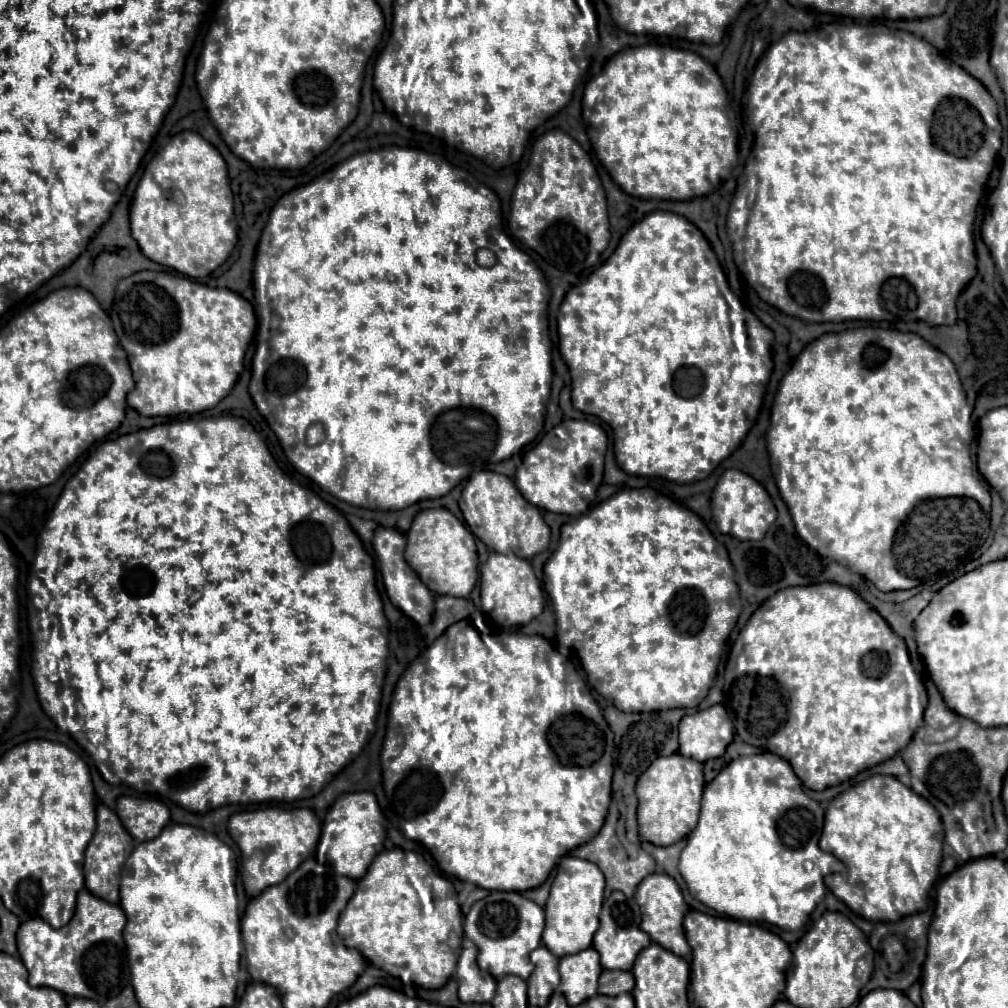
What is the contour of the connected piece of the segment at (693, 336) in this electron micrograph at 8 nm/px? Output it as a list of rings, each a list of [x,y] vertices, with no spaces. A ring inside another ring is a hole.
[[[650,212],[646,218],[642,218],[636,226],[632,226],[620,240],[614,254],[596,268],[586,282],[570,288],[560,304],[558,310],[558,338],[560,338],[560,354],[564,362],[568,364],[570,376],[572,376],[572,404],[576,410],[584,414],[598,416],[602,422],[606,422],[614,432],[614,454],[620,464],[620,468],[634,476],[660,476],[670,482],[686,484],[694,480],[708,478],[714,468],[728,458],[736,446],[744,440],[746,432],[754,424],[758,410],[762,404],[765,388],[768,386],[773,361],[770,348],[774,342],[774,332],[764,326],[752,311],[741,303],[739,298],[729,287],[726,275],[720,266],[715,253],[707,239],[700,230],[686,220],[684,216],[678,216],[674,212]],[[702,328],[700,334],[700,346],[698,346],[698,334],[696,330]]]

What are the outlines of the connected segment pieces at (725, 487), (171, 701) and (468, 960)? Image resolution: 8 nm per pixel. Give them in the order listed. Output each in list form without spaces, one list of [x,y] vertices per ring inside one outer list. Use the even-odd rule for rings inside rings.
[[[726,470],[718,480],[712,494],[712,514],[720,532],[738,540],[762,540],[770,524],[776,520],[776,508],[768,492],[752,476],[740,470]]]
[[[219,415],[219,416],[216,416],[216,417],[200,417],[200,418],[190,418],[190,420],[182,420],[182,422],[172,422],[172,424],[160,424],[160,426],[152,426],[152,428],[146,428],[146,430],[138,430],[138,432],[132,432],[132,434],[124,434],[124,436],[120,436],[120,438],[116,438],[116,440],[106,440],[106,442],[102,442],[102,444],[100,444],[100,446],[98,446],[98,448],[96,448],[96,450],[94,450],[94,452],[92,452],[92,454],[90,454],[90,458],[88,458],[88,460],[86,460],[86,462],[84,462],[84,464],[82,464],[82,468],[80,468],[80,469],[79,469],[79,470],[78,470],[78,472],[76,472],[76,476],[74,476],[74,478],[72,478],[72,480],[70,480],[70,482],[68,482],[68,484],[66,484],[66,486],[64,486],[64,490],[62,490],[62,494],[60,494],[60,498],[58,498],[58,502],[56,502],[56,506],[54,506],[54,510],[52,510],[52,516],[50,516],[50,518],[49,518],[49,520],[48,520],[48,522],[47,522],[47,524],[46,524],[46,526],[45,526],[45,528],[44,528],[44,530],[43,530],[43,532],[42,532],[42,533],[41,533],[41,538],[40,538],[40,539],[41,539],[41,540],[40,540],[40,543],[42,543],[42,552],[44,552],[44,553],[42,553],[42,554],[38,554],[38,553],[37,553],[37,556],[36,556],[36,558],[35,558],[35,560],[34,560],[34,562],[33,562],[33,563],[32,563],[32,566],[31,566],[31,570],[30,570],[30,574],[32,574],[32,576],[30,576],[30,582],[31,582],[31,580],[32,580],[32,578],[33,578],[33,577],[35,577],[35,576],[38,576],[38,577],[39,577],[39,579],[40,579],[40,580],[41,580],[41,581],[42,581],[42,582],[43,582],[43,584],[44,584],[44,586],[46,586],[46,588],[48,588],[48,590],[50,590],[50,594],[52,594],[52,598],[54,598],[54,602],[52,602],[52,600],[50,600],[50,602],[48,602],[48,606],[46,606],[46,608],[45,608],[45,609],[42,609],[42,610],[40,610],[40,616],[39,616],[39,618],[40,618],[40,622],[38,622],[38,623],[39,623],[39,624],[40,624],[40,628],[41,628],[41,631],[42,631],[42,630],[43,630],[43,631],[42,631],[42,632],[41,632],[41,633],[40,633],[40,634],[38,634],[38,646],[36,646],[36,656],[34,656],[34,668],[32,668],[32,676],[34,676],[34,682],[36,682],[36,688],[38,688],[38,698],[40,698],[40,704],[42,704],[42,708],[44,708],[44,712],[46,712],[46,714],[48,714],[48,716],[50,716],[50,718],[54,718],[54,722],[56,722],[56,724],[60,724],[60,722],[64,722],[64,720],[62,720],[62,718],[60,718],[60,716],[62,716],[62,714],[64,714],[64,712],[70,712],[70,716],[76,716],[76,714],[78,714],[78,716],[76,716],[76,718],[74,718],[74,724],[72,724],[72,726],[70,726],[70,734],[72,734],[72,736],[74,736],[74,740],[76,740],[76,742],[78,742],[78,744],[80,744],[80,746],[82,746],[82,748],[84,748],[84,746],[86,746],[86,752],[88,752],[88,754],[90,754],[90,756],[92,756],[92,760],[94,760],[94,762],[96,762],[96,768],[98,768],[98,770],[100,770],[100,774],[102,774],[102,776],[104,776],[104,780],[106,780],[106,782],[110,782],[110,784],[128,784],[128,786],[134,786],[134,788],[136,788],[136,790],[140,790],[140,792],[142,792],[142,784],[144,784],[144,782],[146,782],[146,784],[148,784],[148,786],[150,786],[150,788],[156,788],[156,792],[158,792],[158,796],[162,796],[162,798],[166,798],[166,800],[170,800],[170,802],[174,802],[174,804],[178,804],[178,806],[182,806],[182,808],[186,808],[186,810],[190,810],[190,812],[196,812],[196,814],[204,814],[204,812],[208,812],[208,810],[214,810],[214,808],[220,808],[220,806],[224,806],[224,804],[248,804],[248,802],[256,802],[256,804],[258,804],[258,802],[294,802],[294,800],[304,800],[304,798],[312,798],[312,796],[316,796],[316,794],[318,794],[318,792],[320,792],[320,790],[322,790],[322,788],[324,788],[324,786],[326,786],[326,784],[328,784],[328,782],[330,782],[330,780],[332,780],[332,778],[334,778],[334,776],[336,776],[336,774],[338,774],[338,772],[340,772],[340,770],[342,770],[342,768],[344,768],[344,766],[346,766],[346,764],[348,764],[348,762],[350,762],[350,760],[352,760],[352,758],[354,758],[354,756],[356,756],[356,754],[358,754],[358,752],[360,752],[360,750],[362,750],[362,746],[364,746],[364,744],[366,744],[366,742],[368,742],[368,738],[370,738],[370,734],[372,734],[372,732],[374,732],[374,720],[376,720],[376,712],[378,712],[378,702],[380,702],[380,692],[382,692],[382,682],[384,682],[384,676],[386,676],[386,654],[388,654],[388,638],[386,638],[386,634],[384,634],[384,632],[386,632],[386,616],[384,616],[384,610],[382,610],[382,600],[380,600],[380,594],[378,594],[378,590],[376,590],[376,578],[374,578],[374,562],[372,562],[372,558],[370,558],[370,554],[368,554],[368,552],[366,552],[366,550],[364,550],[364,546],[362,546],[362,540],[360,540],[360,538],[358,538],[358,536],[356,536],[356,532],[354,532],[354,530],[352,530],[352,528],[350,528],[350,524],[348,524],[348,520],[346,520],[346,518],[344,518],[344,516],[342,516],[342,514],[340,514],[340,512],[338,512],[338,510],[336,510],[336,508],[332,508],[332,534],[330,534],[330,504],[326,504],[326,502],[324,502],[324,500],[322,500],[322,498],[320,498],[320,496],[316,496],[316,494],[314,494],[314,492],[312,492],[312,490],[308,490],[308,488],[305,488],[305,487],[303,487],[303,486],[302,486],[302,485],[300,485],[300,484],[298,484],[298,483],[297,483],[297,482],[295,482],[295,481],[294,481],[294,480],[292,480],[292,479],[291,479],[291,478],[290,478],[290,477],[289,477],[289,476],[287,476],[287,475],[286,475],[286,474],[285,474],[285,473],[284,473],[284,472],[283,472],[283,471],[282,471],[282,469],[281,469],[281,468],[280,468],[280,466],[278,466],[278,464],[277,464],[277,463],[276,463],[276,460],[274,460],[274,458],[273,458],[273,457],[272,457],[272,455],[271,455],[271,453],[270,453],[270,452],[269,452],[269,450],[268,450],[268,448],[267,448],[267,446],[266,446],[266,444],[265,444],[265,442],[264,442],[264,440],[262,440],[262,438],[260,438],[260,436],[258,436],[258,432],[256,432],[256,430],[254,430],[254,428],[252,428],[252,426],[250,426],[250,424],[248,424],[248,422],[246,422],[246,420],[242,420],[242,418],[239,418],[239,417],[235,417],[235,416],[232,416],[232,415],[229,415],[229,416],[227,416],[227,415]],[[126,554],[130,554],[130,574],[128,574],[128,570],[126,570],[126,564],[124,564],[124,560],[126,560]]]
[[[468,946],[458,960],[458,998],[462,1002],[490,1002],[496,992],[496,980],[478,968],[476,958],[478,948]]]

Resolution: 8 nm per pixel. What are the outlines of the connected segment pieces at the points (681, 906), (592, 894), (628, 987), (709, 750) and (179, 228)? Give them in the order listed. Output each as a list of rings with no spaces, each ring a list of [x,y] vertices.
[[[664,872],[662,874],[650,874],[650,876],[646,876],[638,884],[636,902],[640,904],[640,910],[642,910],[642,924],[640,924],[640,928],[644,932],[648,932],[650,938],[656,944],[660,944],[662,948],[674,952],[680,958],[690,958],[692,950],[690,950],[690,946],[686,942],[684,926],[682,926],[682,920],[684,920],[684,914],[686,914],[688,906],[684,904],[684,898],[682,898],[682,892],[680,892],[680,886],[676,884],[676,880],[670,878]]]
[[[564,856],[558,864],[556,878],[550,888],[548,902],[544,906],[546,912],[546,928],[542,932],[544,946],[558,958],[576,954],[584,948],[592,946],[594,932],[598,930],[598,914],[604,900],[604,876],[594,862]]]
[[[604,970],[600,976],[600,988],[598,994],[604,996],[618,996],[622,992],[632,992],[634,988],[634,976],[630,972],[622,970]]]
[[[722,704],[710,706],[696,714],[688,714],[678,726],[680,754],[706,762],[724,754],[734,738],[734,724]]]
[[[196,132],[176,134],[168,146],[164,146],[154,160],[146,166],[142,180],[138,182],[134,202],[130,208],[132,236],[140,244],[142,252],[164,266],[178,270],[190,278],[202,278],[214,272],[232,252],[238,241],[235,222],[234,198],[228,184],[226,162],[220,152]]]

